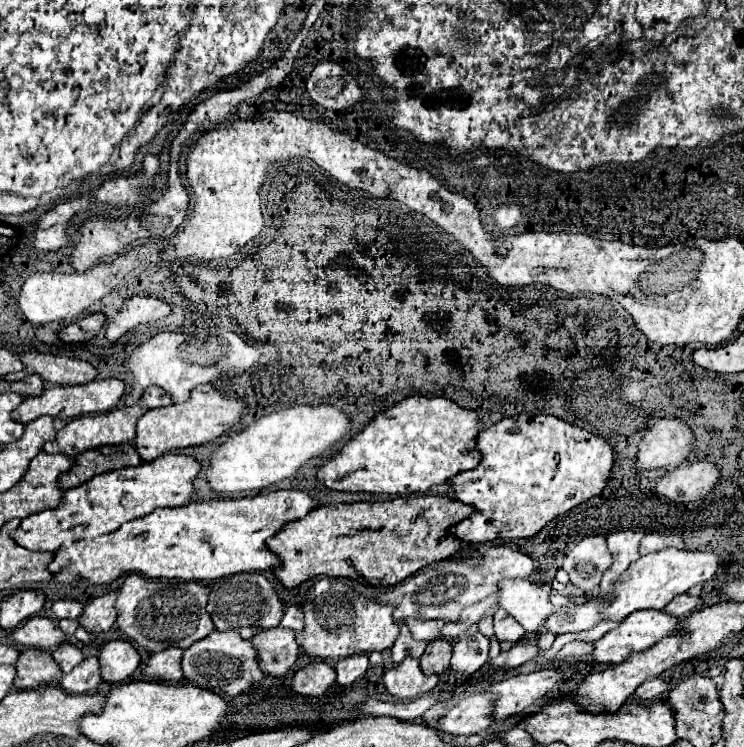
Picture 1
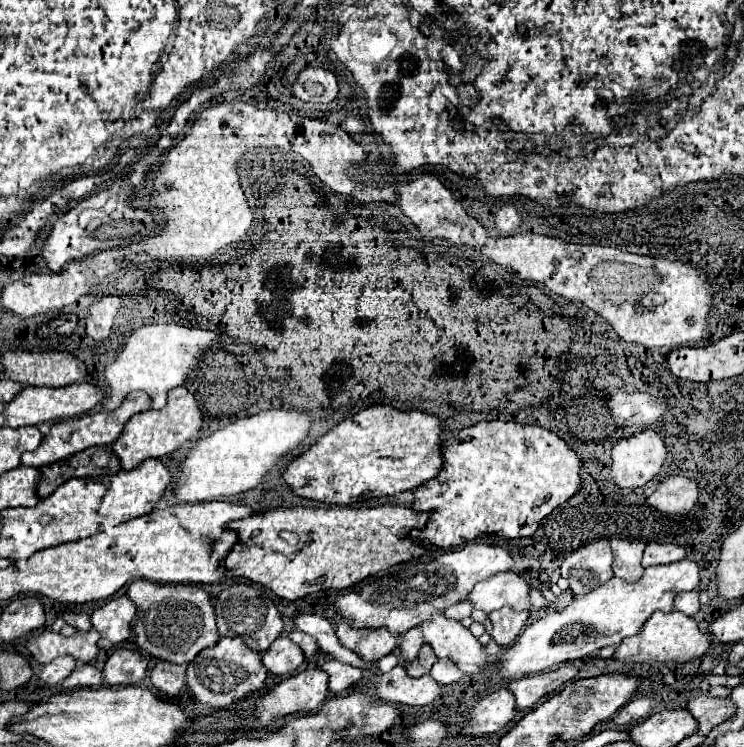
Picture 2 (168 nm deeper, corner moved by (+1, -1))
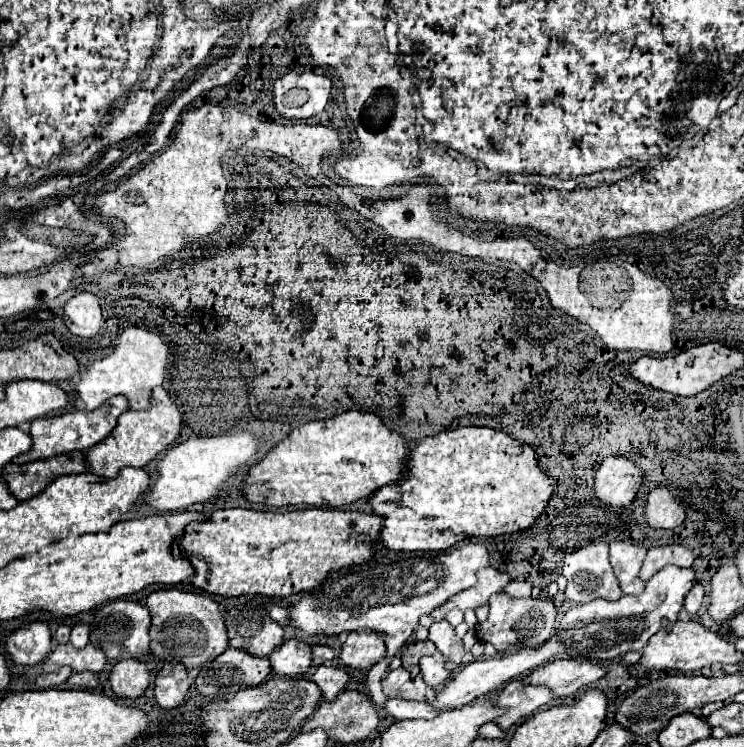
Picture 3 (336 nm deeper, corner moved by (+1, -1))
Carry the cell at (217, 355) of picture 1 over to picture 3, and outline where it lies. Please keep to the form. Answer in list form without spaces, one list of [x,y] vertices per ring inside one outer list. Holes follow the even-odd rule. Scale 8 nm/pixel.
[[[127,327],[117,337],[113,353],[103,359],[97,359],[83,375],[79,375],[75,391],[83,401],[85,409],[97,409],[113,395],[127,395],[131,399],[131,409],[149,409],[153,387],[163,387],[163,383],[167,381],[169,363],[173,361],[175,353],[175,347],[169,345],[163,335],[143,327]]]

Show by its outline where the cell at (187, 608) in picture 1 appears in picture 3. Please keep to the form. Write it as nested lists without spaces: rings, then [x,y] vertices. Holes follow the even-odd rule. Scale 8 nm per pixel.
[[[161,589],[153,591],[143,599],[143,605],[151,613],[151,647],[149,651],[171,663],[183,663],[187,669],[203,667],[207,661],[215,659],[223,649],[227,649],[227,631],[219,605],[205,593],[181,591],[181,589]]]

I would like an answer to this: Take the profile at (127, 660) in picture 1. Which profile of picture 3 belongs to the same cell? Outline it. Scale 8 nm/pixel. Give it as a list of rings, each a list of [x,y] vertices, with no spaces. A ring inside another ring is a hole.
[[[119,659],[111,669],[109,683],[119,697],[139,697],[149,685],[149,669],[139,659]]]

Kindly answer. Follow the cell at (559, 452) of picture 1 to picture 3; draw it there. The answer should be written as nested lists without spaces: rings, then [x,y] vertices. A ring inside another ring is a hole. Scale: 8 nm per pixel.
[[[459,427],[459,429],[453,429],[453,431],[439,433],[435,437],[427,437],[417,447],[413,447],[411,457],[409,457],[409,475],[405,477],[405,481],[381,487],[369,499],[369,503],[373,507],[373,513],[381,515],[385,519],[383,529],[381,529],[381,543],[387,549],[395,549],[395,551],[445,551],[445,549],[453,547],[455,543],[459,543],[459,541],[463,541],[467,537],[473,537],[473,535],[491,537],[491,535],[505,535],[505,533],[517,533],[517,531],[529,529],[539,519],[539,515],[543,513],[547,503],[551,501],[551,497],[555,493],[555,487],[557,487],[557,479],[549,477],[547,471],[541,467],[533,445],[521,443],[521,441],[513,439],[511,435],[507,435],[503,431],[497,431],[497,429],[489,429],[489,427]]]

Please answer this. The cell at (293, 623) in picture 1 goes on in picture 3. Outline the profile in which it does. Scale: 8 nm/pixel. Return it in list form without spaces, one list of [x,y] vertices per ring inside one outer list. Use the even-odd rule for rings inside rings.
[[[313,645],[313,667],[317,665],[323,665],[325,661],[331,661],[333,659],[333,649],[327,647],[327,645]]]

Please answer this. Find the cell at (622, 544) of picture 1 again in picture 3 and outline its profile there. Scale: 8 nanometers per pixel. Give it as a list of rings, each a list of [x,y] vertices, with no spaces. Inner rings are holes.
[[[613,541],[609,547],[611,547],[611,567],[619,579],[623,593],[639,595],[645,587],[645,583],[639,579],[639,569],[645,559],[647,547],[623,541]]]

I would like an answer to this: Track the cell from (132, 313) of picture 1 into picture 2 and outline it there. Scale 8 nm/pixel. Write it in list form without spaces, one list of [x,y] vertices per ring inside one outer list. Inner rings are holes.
[[[107,295],[97,299],[91,307],[89,307],[89,317],[85,319],[85,333],[95,339],[95,341],[103,341],[109,337],[111,333],[111,309],[117,309],[115,305],[121,305],[121,299],[115,295]]]

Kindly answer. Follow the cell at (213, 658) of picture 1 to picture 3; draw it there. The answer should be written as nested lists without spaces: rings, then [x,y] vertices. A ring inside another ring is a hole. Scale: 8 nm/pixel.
[[[227,647],[219,657],[215,657],[213,661],[201,667],[201,671],[195,677],[195,687],[197,687],[197,693],[205,699],[231,699],[241,689],[261,685],[269,673],[271,673],[271,667],[267,657],[255,657],[251,653],[245,653],[243,649]]]

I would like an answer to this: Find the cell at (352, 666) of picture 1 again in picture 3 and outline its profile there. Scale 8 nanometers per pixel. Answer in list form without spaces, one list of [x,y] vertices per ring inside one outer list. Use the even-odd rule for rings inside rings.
[[[319,665],[315,669],[315,673],[311,675],[311,681],[315,681],[321,687],[325,699],[335,699],[345,689],[345,683],[349,681],[349,675],[343,667]]]

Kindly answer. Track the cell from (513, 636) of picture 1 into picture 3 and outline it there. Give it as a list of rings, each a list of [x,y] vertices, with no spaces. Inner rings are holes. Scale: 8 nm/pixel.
[[[499,593],[489,601],[489,619],[477,625],[477,639],[483,643],[487,641],[493,643],[499,653],[511,651],[521,641],[525,641],[527,635],[529,635],[529,641],[533,639],[533,645],[541,645],[541,641],[547,641],[547,637],[555,627],[555,615],[557,615],[557,609],[553,607],[553,603],[547,603],[541,597],[517,599],[507,593]]]

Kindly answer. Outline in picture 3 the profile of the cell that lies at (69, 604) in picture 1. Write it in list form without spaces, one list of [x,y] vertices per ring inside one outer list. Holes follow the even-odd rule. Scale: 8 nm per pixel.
[[[79,623],[71,629],[71,643],[75,647],[83,647],[89,643],[89,627],[85,623]]]

